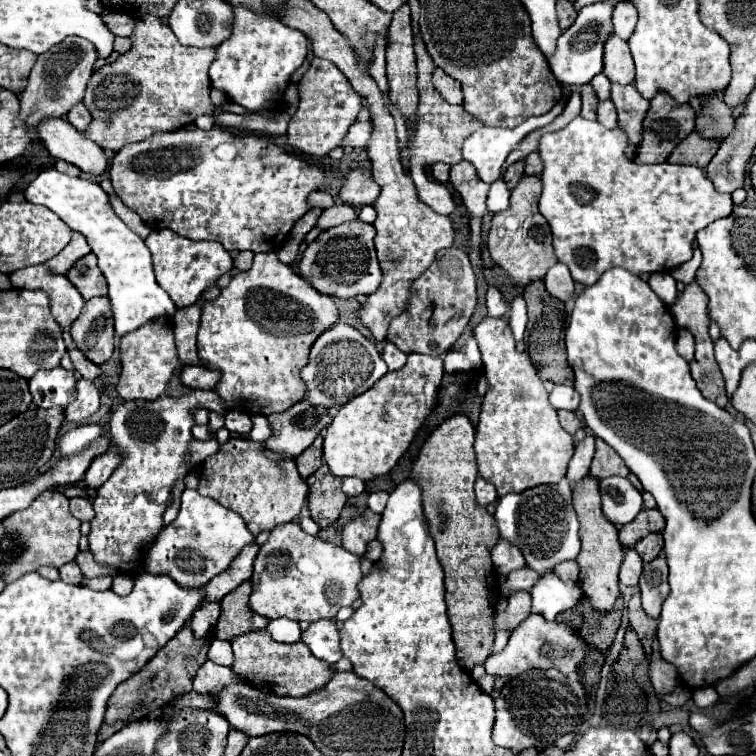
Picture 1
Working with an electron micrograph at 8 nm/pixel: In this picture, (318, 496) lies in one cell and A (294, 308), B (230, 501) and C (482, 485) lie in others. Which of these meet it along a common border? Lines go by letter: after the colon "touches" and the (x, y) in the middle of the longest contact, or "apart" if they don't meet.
A: apart
B: touches (308, 488)
C: apart

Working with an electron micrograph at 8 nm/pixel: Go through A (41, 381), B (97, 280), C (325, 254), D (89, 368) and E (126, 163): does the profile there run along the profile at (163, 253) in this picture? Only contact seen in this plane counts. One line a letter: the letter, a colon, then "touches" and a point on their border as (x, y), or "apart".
A: apart
B: apart
C: apart
D: apart
E: touches (193, 240)

